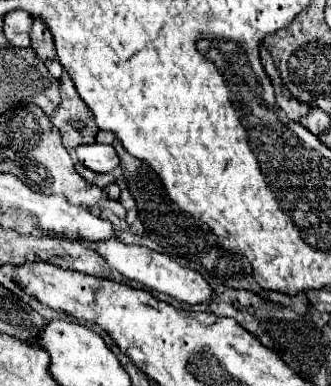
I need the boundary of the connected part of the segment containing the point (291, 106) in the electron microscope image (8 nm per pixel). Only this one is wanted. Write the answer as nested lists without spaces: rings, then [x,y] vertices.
[[[262,47],[262,63],[264,63],[264,69],[266,69],[268,77],[272,79],[274,93],[276,93],[276,103],[280,105],[280,109],[282,109],[292,121],[298,121],[298,123],[300,123],[302,117],[306,117],[306,115],[312,111],[310,105],[302,105],[300,101],[296,101],[296,99],[290,95],[290,91],[284,87],[280,75],[276,73],[276,67],[274,67],[274,63],[272,63],[270,53],[268,53],[264,47]]]

